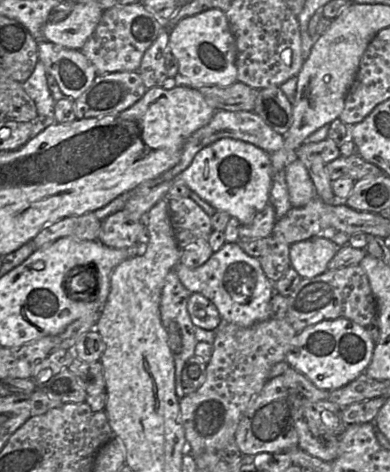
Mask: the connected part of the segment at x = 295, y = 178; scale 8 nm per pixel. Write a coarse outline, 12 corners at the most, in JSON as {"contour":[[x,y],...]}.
{"contour":[[299,159],[287,164],[285,179],[292,207],[317,197]]}

